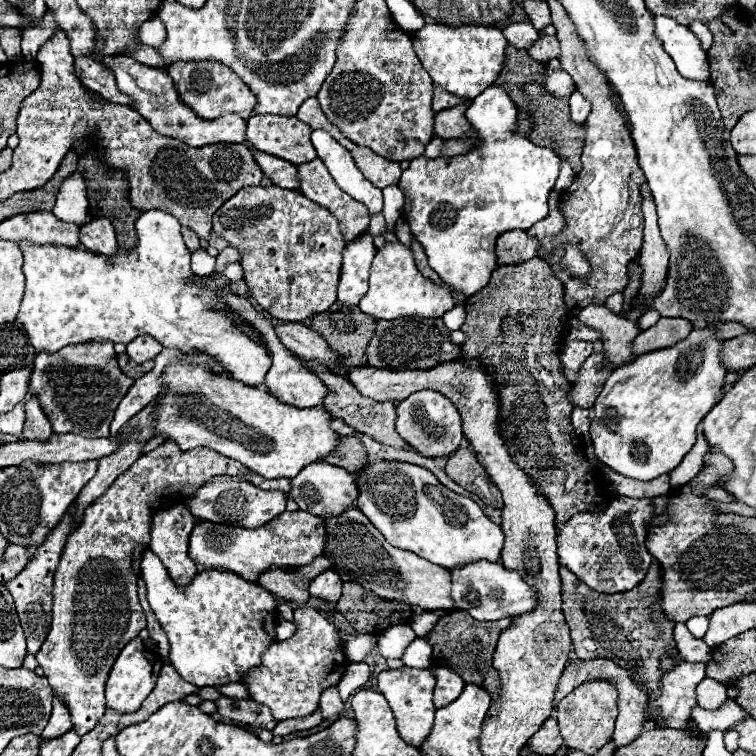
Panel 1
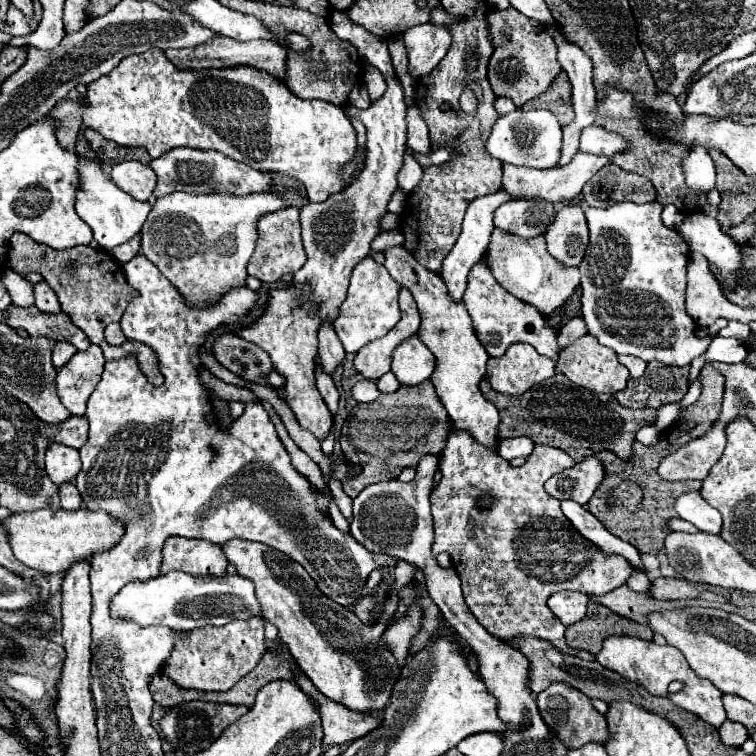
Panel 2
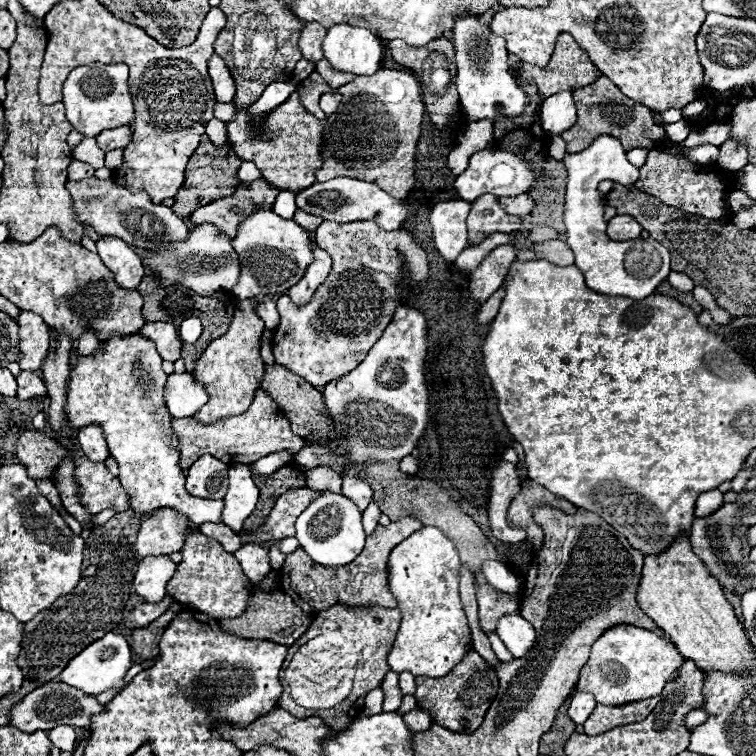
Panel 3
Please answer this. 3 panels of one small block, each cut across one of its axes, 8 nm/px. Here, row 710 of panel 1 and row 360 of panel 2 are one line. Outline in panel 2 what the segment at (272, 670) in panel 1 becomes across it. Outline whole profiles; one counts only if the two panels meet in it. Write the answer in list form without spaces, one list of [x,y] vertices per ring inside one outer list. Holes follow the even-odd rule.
[[[336,10],[330,18],[332,30],[338,38],[350,42],[360,58],[372,66],[376,66],[386,78],[388,90],[386,94],[372,102],[370,108],[358,110],[354,106],[346,106],[344,112],[352,118],[358,116],[360,122],[368,130],[368,156],[366,168],[356,182],[352,182],[344,192],[330,196],[322,204],[306,204],[300,210],[302,222],[302,244],[306,250],[306,264],[294,274],[294,284],[286,290],[270,290],[266,312],[248,328],[236,330],[236,334],[248,342],[258,344],[264,352],[268,352],[274,370],[286,378],[284,392],[286,404],[296,414],[302,428],[310,430],[320,442],[330,434],[332,414],[326,408],[320,392],[314,386],[314,366],[318,358],[318,328],[324,320],[336,320],[340,312],[340,304],[346,298],[350,274],[354,266],[370,254],[370,242],[378,236],[380,218],[386,214],[386,204],[392,192],[398,188],[396,174],[402,168],[402,158],[406,152],[406,104],[402,86],[394,74],[394,66],[390,62],[386,40],[370,34],[366,28],[356,26],[348,20],[348,16]]]

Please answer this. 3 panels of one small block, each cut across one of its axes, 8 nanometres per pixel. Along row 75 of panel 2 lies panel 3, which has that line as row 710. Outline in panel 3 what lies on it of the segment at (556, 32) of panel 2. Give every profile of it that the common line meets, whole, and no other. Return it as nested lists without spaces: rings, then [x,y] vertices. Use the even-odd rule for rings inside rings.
[[[576,690],[574,696],[570,698],[568,716],[570,716],[576,724],[584,724],[584,720],[588,720],[588,716],[592,714],[592,708],[594,708],[594,706],[596,706],[596,700],[594,700],[592,694]]]

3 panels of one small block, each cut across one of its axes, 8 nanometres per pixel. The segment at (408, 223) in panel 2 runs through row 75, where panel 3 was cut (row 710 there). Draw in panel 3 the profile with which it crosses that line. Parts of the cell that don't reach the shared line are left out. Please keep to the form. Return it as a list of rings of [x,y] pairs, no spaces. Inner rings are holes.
[[[472,650],[448,676],[442,678],[416,676],[414,696],[418,700],[418,706],[428,710],[436,724],[454,732],[474,732],[482,724],[496,692],[498,692],[496,670],[478,652]]]

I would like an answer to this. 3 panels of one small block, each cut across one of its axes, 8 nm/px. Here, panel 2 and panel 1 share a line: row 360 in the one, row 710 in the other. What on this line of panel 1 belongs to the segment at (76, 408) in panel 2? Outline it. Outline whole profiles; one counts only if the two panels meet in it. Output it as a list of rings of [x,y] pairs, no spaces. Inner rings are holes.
[[[166,440],[156,450],[140,456],[126,472],[122,472],[112,482],[108,492],[104,492],[104,496],[100,496],[92,506],[86,508],[82,522],[68,536],[68,544],[60,560],[62,566],[58,566],[56,576],[54,576],[52,628],[40,652],[36,654],[36,660],[38,660],[38,666],[44,670],[44,676],[48,678],[54,690],[54,696],[60,702],[64,702],[64,706],[68,706],[72,728],[76,728],[76,732],[80,734],[90,732],[96,726],[96,720],[104,716],[104,710],[106,710],[104,688],[106,688],[106,680],[112,670],[112,664],[116,662],[116,656],[122,652],[122,648],[132,638],[136,638],[142,628],[146,628],[146,616],[138,602],[136,582],[140,578],[140,556],[148,548],[148,542],[150,542],[150,522],[152,522],[154,512],[180,504],[186,496],[196,492],[200,484],[204,484],[208,478],[216,474],[238,476],[246,482],[252,482],[254,486],[262,490],[280,490],[286,494],[290,492],[288,478],[266,480],[260,474],[246,468],[244,464],[218,454],[212,448],[198,446],[194,450],[180,450],[174,440]]]

